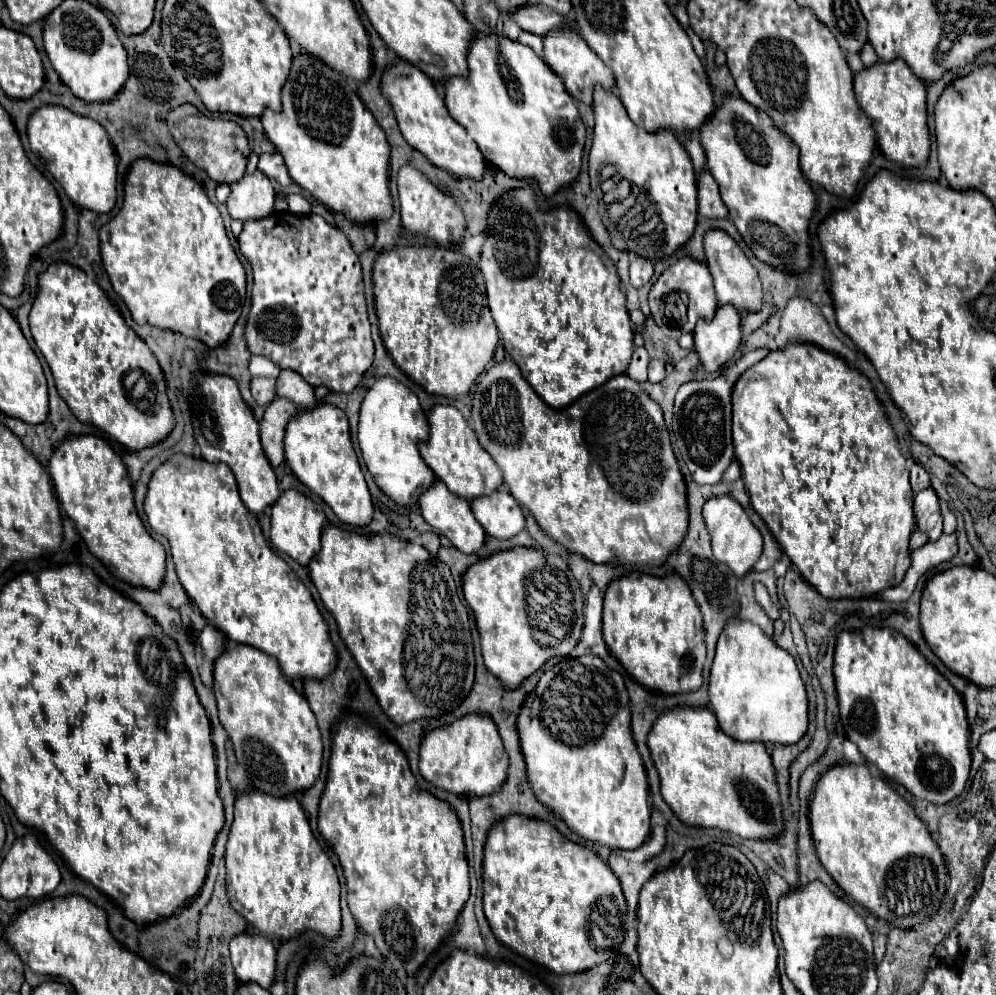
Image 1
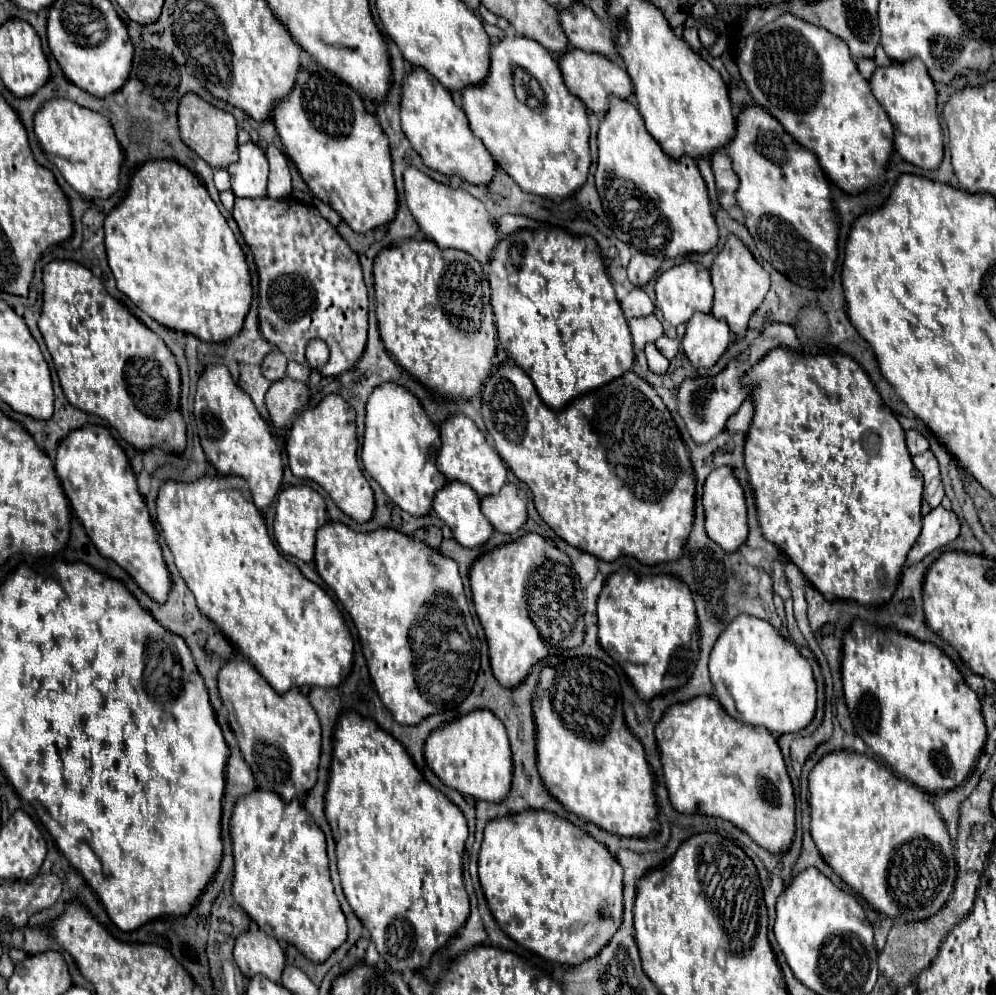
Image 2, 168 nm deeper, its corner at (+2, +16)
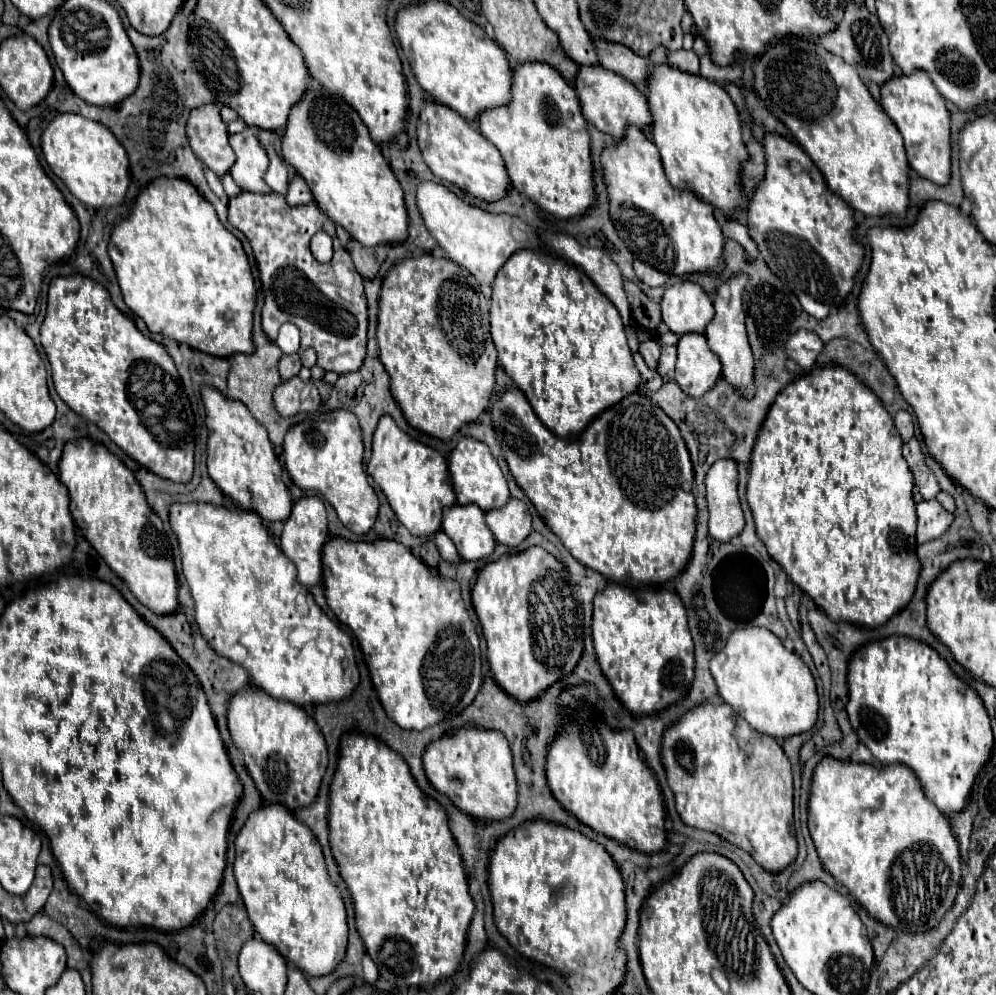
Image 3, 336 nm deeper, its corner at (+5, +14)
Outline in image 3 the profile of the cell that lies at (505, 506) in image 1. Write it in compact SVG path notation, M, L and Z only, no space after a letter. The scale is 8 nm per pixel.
M509 498L505 506L485 512L485 522L497 542L519 546L531 532L531 510L523 500Z

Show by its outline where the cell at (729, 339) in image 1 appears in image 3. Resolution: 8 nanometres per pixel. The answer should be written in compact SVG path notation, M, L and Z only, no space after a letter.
M683 334L677 344L675 382L685 394L697 398L715 386L721 376L721 362L711 352L703 334Z

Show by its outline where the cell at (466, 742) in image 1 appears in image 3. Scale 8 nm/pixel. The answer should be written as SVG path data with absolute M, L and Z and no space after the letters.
M467 726L433 740L423 754L423 768L429 782L447 794L461 812L477 820L501 820L517 808L517 782L513 756L505 734Z

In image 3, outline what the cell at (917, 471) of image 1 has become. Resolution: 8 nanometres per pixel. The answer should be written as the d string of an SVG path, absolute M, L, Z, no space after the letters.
M897 412L895 414L895 428L901 434L903 442L909 442L913 438L913 418L909 412Z

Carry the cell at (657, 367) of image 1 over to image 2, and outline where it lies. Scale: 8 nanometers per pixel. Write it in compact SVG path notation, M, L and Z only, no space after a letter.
M660 336L654 344L656 344L656 348L658 348L668 360L672 360L672 358L680 352L680 342L676 342L676 340L668 338L668 336Z

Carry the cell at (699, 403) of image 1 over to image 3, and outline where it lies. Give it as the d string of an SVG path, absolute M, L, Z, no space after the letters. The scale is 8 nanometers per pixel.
M799 330L797 334L793 334L785 342L785 348L783 350L785 350L785 356L789 360L793 360L799 368L807 370L807 368L813 366L815 358L823 350L823 342L817 340L817 334L807 332L807 330Z

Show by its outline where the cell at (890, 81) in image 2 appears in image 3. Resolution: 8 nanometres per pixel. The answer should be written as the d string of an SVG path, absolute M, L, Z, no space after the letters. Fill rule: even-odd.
M915 70L913 74L893 76L881 86L881 108L899 128L905 140L909 166L923 178L935 184L947 184L951 176L951 144L949 144L949 110L945 100L937 94L937 88L925 74ZM903 94L903 100L899 100Z

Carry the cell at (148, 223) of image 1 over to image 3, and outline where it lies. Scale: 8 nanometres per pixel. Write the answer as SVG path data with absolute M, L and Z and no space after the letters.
M155 178L153 182L149 182L139 192L129 218L123 218L119 224L115 224L115 228L111 232L111 240L109 240L109 258L113 262L113 268L115 268L117 282L119 282L125 304L133 308L133 312L147 324L147 328L151 332L159 332L159 334L163 334L167 338L173 338L173 340L177 340L181 344L187 344L187 346L191 346L195 350L201 350L201 352L207 352L211 356L231 356L231 354L237 354L237 352L249 354L253 350L251 326L253 326L253 306L255 306L255 282L253 282L253 276L251 276L247 254L243 250L241 240L237 236L233 236L219 222L215 208L187 180L183 180L183 178Z

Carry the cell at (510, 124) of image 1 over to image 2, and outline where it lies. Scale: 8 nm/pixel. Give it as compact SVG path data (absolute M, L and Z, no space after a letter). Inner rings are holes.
M524 36L504 38L490 48L490 74L482 86L472 86L462 92L464 112L470 120L470 130L484 142L496 164L512 176L512 180L530 194L562 202L570 198L586 182L592 164L588 148L588 114L586 106L564 84L558 60L536 40ZM522 68L536 78L544 90L544 104L530 110L514 96L514 70Z

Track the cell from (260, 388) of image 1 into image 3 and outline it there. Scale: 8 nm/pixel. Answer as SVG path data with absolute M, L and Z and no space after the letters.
M283 354L277 368L279 368L281 378L283 378L283 380L289 380L289 378L293 378L293 376L299 374L299 370L303 368L303 364L301 364L299 354Z

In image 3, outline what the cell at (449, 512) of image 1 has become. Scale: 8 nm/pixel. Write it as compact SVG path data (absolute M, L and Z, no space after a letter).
M449 506L443 514L443 532L453 540L463 560L481 560L495 548L495 538L479 506Z

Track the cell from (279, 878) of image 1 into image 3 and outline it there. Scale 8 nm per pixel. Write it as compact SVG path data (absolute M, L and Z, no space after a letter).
M265 804L249 814L235 838L235 880L247 916L261 940L277 946L307 976L329 974L345 956L347 914L339 890L327 878L315 834L285 806Z

